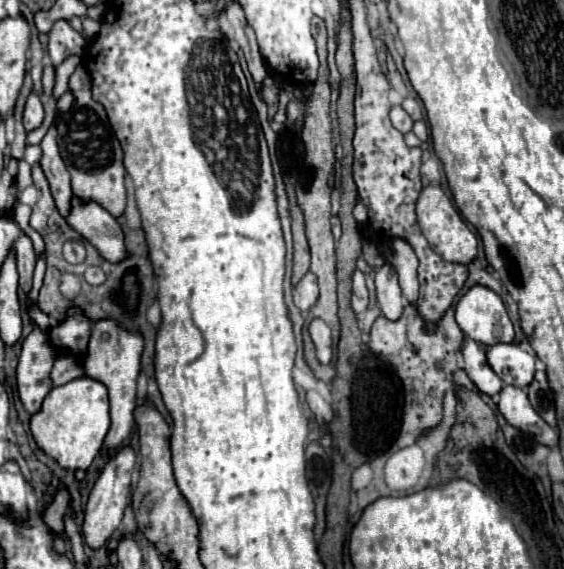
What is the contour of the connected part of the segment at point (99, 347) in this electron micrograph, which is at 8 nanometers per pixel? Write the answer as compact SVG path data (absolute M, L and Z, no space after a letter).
M98 321L92 327L90 343L84 355L86 375L104 383L110 395L110 429L104 439L102 449L120 449L124 439L130 435L134 425L134 409L136 409L136 379L140 373L140 357L142 357L144 341L140 333L130 333L120 329L114 321Z

